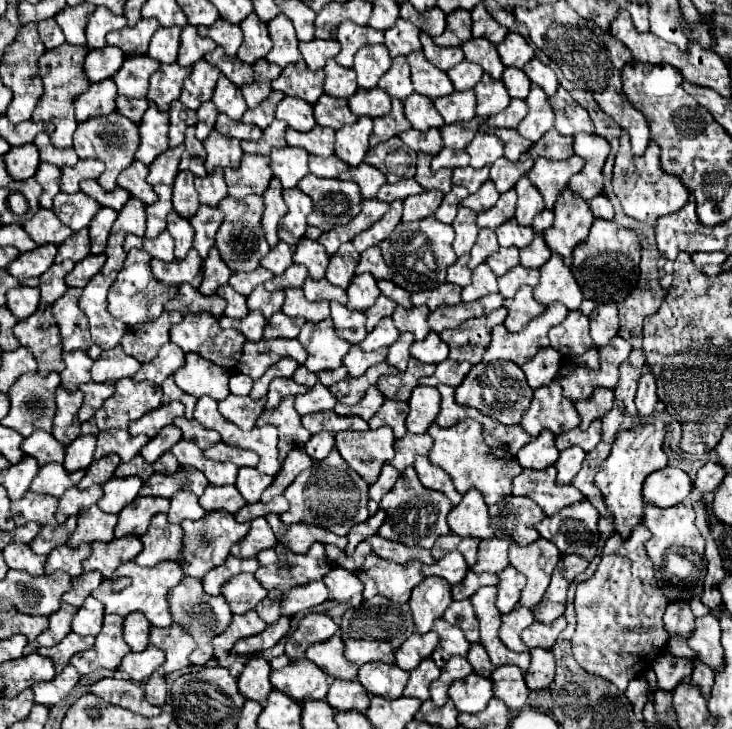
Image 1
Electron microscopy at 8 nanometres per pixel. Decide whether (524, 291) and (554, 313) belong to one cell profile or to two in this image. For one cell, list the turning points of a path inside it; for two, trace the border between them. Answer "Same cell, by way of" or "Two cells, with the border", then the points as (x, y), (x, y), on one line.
Two cells, with the border (503, 325), (506, 326), (509, 332), (521, 332), (533, 318), (540, 316), (545, 311), (546, 305)

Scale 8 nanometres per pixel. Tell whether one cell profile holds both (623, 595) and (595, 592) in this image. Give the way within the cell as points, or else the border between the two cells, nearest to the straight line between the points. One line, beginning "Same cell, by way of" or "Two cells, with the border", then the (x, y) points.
Same cell, by way of (614, 603)

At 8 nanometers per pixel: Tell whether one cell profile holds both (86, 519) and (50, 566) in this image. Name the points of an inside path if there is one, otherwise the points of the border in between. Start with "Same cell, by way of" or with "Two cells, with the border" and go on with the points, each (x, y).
Two cells, with the border (67, 543), (71, 548), (78, 548), (81, 544), (84, 543), (89, 543), (91, 545)

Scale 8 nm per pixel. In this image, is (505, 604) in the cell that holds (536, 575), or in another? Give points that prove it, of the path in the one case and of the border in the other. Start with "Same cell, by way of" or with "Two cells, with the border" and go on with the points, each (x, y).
Two cells, with the border (510, 565), (513, 565), (519, 572), (522, 572), (526, 576), (526, 586), (520, 593), (518, 605)

